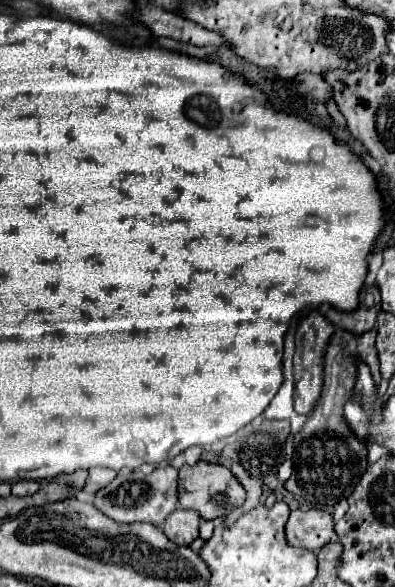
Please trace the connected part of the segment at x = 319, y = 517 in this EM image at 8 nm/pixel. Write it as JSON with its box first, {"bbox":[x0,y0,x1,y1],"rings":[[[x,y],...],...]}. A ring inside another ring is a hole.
{"bbox":[285,510,335,550],"rings":[[[293,510],[285,524],[285,534],[289,546],[319,550],[335,536],[333,518],[325,510]]]}

